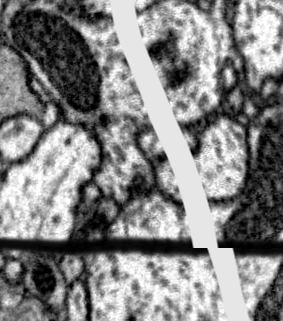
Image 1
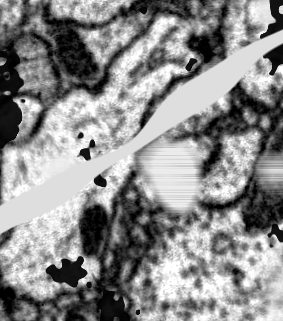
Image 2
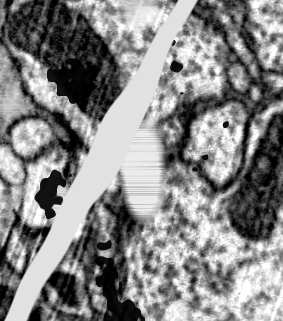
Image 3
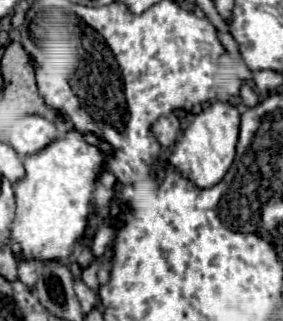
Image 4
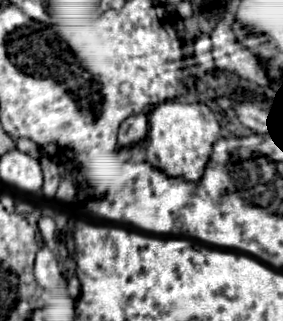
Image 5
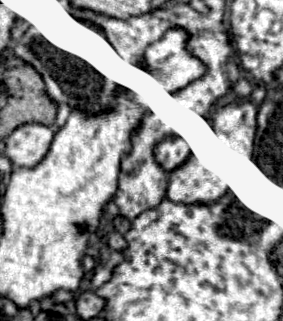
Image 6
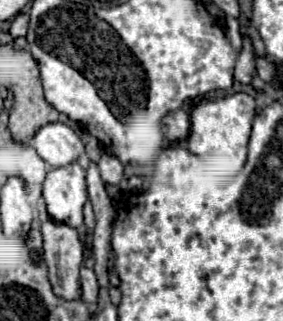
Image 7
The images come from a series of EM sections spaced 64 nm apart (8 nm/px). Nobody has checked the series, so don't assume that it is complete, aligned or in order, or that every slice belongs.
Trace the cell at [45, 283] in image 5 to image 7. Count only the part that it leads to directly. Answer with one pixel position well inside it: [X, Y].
[89, 282]

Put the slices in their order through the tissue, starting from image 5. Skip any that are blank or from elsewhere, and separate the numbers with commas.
5, 7, 3, 4, 1, 6, 2

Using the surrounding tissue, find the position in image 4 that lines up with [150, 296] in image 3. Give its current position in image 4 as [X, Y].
[138, 292]

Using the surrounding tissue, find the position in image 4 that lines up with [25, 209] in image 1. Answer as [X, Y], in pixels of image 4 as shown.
[45, 196]

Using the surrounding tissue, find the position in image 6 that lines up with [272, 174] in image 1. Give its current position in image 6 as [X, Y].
[273, 146]

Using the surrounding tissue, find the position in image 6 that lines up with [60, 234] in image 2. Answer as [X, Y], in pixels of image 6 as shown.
[44, 239]

